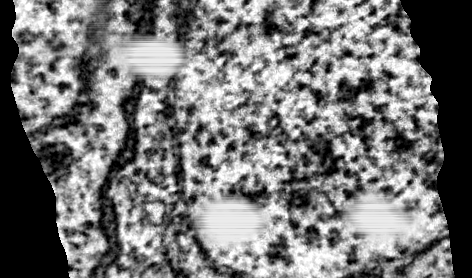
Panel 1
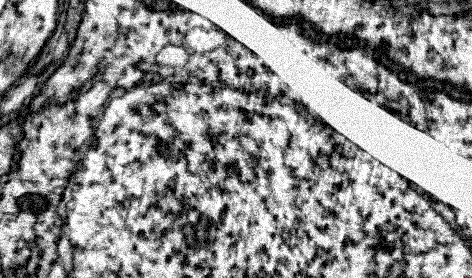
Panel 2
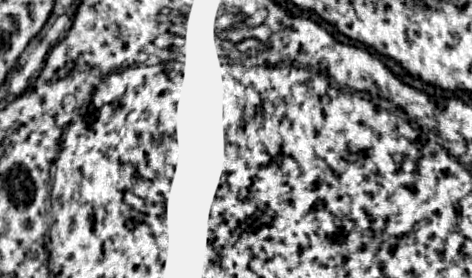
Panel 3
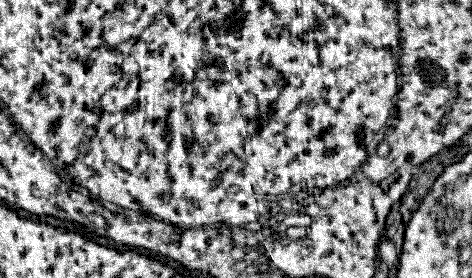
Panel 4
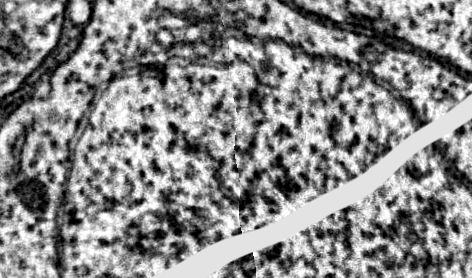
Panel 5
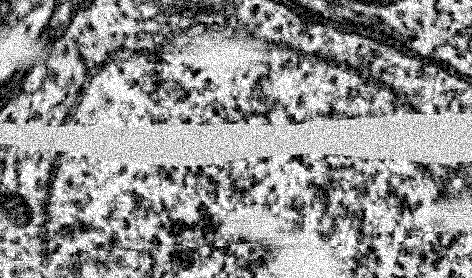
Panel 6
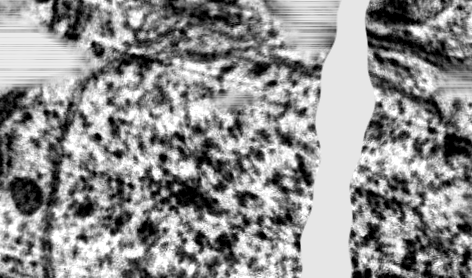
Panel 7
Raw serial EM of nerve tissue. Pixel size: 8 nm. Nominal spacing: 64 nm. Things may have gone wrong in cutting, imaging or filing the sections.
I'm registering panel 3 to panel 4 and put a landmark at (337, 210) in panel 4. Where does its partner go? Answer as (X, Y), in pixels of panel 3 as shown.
(125, 41)

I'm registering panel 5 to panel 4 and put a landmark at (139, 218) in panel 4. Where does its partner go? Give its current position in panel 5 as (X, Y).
(323, 56)

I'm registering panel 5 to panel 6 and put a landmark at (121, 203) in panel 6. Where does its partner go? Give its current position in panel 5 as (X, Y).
(133, 186)

